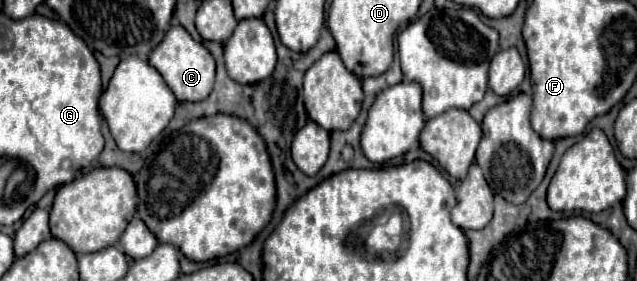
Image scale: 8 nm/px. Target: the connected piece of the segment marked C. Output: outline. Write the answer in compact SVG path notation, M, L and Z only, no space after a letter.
M174 24L164 40L152 50L148 62L162 74L178 100L204 100L214 86L214 58L202 42L196 42L180 24Z

